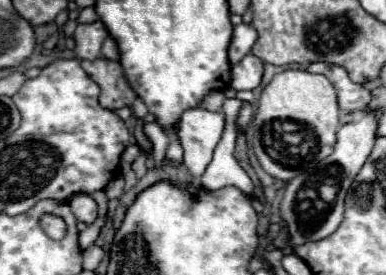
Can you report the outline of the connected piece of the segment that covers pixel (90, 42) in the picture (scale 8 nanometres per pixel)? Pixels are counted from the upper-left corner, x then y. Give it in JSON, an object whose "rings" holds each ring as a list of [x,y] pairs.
{"rings":[[[101,20],[93,24],[79,24],[75,30],[75,56],[81,60],[95,60],[101,54],[101,44],[107,38],[107,30]]]}

